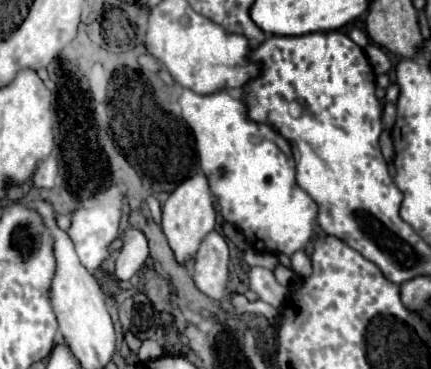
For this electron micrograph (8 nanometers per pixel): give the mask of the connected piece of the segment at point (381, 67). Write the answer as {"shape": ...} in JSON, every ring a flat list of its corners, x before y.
{"shape":[[369,44,369,46,365,48,365,54,367,54,367,58,369,58,375,74,385,74,385,72,391,68,391,62,389,62,387,54,385,54,379,46]]}

